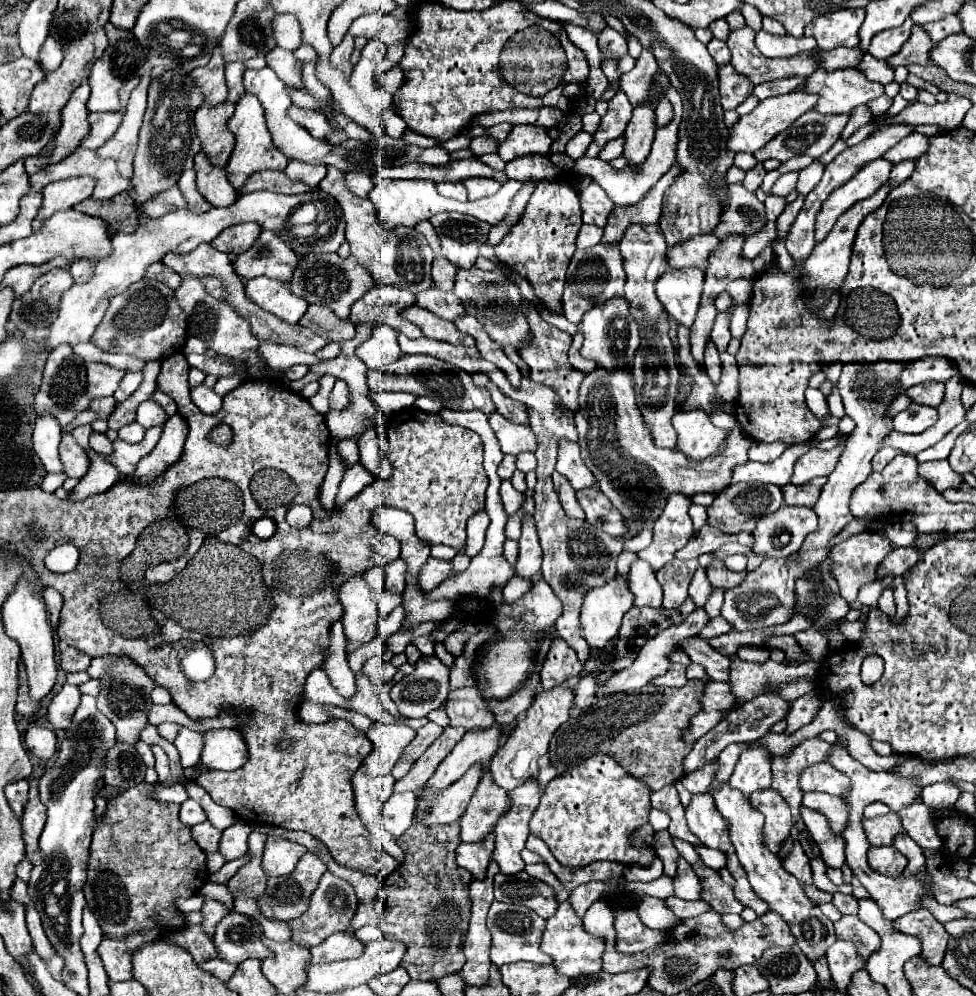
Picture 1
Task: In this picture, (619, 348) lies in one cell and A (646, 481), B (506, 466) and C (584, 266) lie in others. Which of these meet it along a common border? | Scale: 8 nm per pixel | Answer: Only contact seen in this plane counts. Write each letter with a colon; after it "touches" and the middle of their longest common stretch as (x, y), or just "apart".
A: touches (613, 370)
B: apart
C: touches (597, 304)

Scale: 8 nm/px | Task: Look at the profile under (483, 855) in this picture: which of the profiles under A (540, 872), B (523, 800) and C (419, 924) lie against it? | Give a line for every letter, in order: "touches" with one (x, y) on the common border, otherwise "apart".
A: apart
B: touches (494, 844)
C: touches (460, 865)

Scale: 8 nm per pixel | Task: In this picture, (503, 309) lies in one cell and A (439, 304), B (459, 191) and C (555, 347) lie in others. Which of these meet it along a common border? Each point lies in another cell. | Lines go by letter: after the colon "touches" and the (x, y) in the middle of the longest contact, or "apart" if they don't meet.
A: touches (460, 300)
B: apart
C: touches (527, 323)

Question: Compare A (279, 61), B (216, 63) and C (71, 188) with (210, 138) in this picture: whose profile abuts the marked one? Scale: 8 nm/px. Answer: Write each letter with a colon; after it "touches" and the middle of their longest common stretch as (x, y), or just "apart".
A: apart
B: touches (214, 104)
C: apart

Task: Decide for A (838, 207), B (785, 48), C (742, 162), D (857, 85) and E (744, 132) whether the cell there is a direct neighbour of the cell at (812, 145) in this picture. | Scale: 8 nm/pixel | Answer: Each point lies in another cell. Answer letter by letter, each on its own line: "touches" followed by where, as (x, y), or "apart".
A: apart
B: apart
C: touches (755, 158)
D: touches (830, 113)
E: touches (783, 130)

